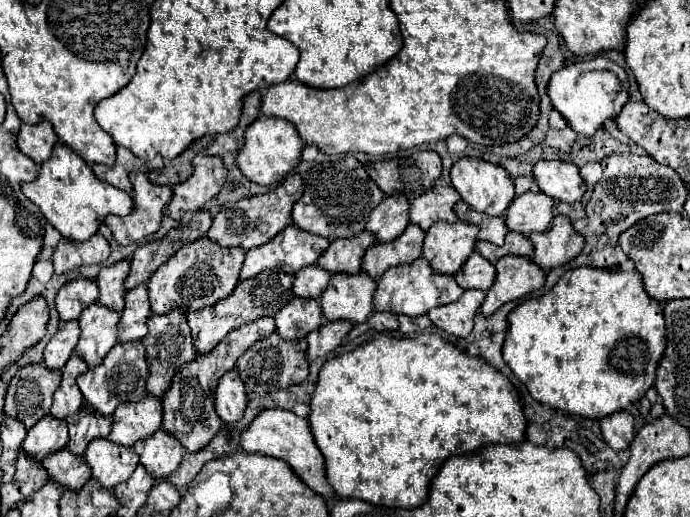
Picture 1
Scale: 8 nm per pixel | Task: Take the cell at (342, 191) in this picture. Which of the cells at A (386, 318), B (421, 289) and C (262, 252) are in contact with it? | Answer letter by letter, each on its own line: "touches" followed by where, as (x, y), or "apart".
A: apart
B: apart
C: touches (312, 232)

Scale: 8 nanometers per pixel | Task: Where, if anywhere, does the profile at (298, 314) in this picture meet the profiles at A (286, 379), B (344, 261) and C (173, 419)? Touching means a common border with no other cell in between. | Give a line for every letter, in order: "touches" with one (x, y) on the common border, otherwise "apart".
A: touches (288, 338)
B: apart
C: touches (274, 323)

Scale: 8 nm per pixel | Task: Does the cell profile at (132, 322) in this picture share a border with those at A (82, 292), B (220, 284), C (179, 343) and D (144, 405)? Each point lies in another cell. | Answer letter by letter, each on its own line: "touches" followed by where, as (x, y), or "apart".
A: apart
B: touches (149, 299)
C: touches (146, 326)
D: apart

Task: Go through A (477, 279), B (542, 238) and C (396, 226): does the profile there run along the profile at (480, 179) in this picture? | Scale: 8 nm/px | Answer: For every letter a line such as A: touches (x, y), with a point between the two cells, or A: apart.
A: apart
B: apart
C: apart

